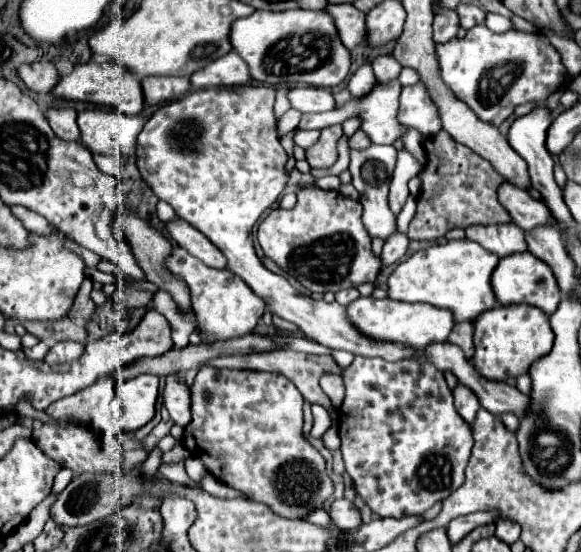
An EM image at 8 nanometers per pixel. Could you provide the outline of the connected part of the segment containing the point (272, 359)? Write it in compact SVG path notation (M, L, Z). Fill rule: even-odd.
M278 349L278 351L266 351L266 353L248 353L248 355L228 355L228 357L216 357L214 361L206 361L204 365L216 367L216 369L250 369L250 371L270 371L270 373L280 373L284 377L288 377L298 391L302 393L302 397L310 403L318 403L326 409L332 407L330 399L326 397L326 393L320 389L318 379L322 373L332 371L332 373L340 373L340 367L336 365L336 361L332 357L314 357L314 355L306 355L306 353L298 353L292 349Z

